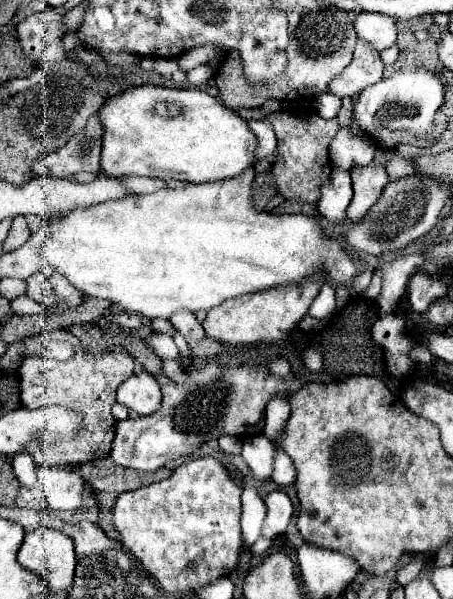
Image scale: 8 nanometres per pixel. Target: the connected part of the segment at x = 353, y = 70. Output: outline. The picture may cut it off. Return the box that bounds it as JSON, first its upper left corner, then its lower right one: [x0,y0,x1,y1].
[328,41,384,99]

